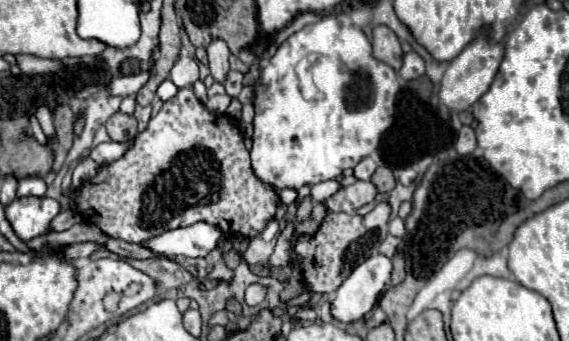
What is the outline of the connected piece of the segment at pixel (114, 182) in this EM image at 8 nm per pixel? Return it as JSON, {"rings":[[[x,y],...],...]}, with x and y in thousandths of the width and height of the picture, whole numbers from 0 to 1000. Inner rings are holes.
{"rings":[[[336,255],[315,261],[308,284],[290,296],[283,326],[265,343],[248,390],[241,390],[216,460],[199,478],[178,484],[170,513],[149,531],[125,572],[125,584],[149,648],[167,654],[185,689],[216,701],[223,713],[251,713],[293,672],[329,666],[346,648],[378,660],[399,695],[427,689],[445,701],[480,642],[490,595],[487,560],[480,560],[473,537],[459,537],[459,525],[445,513],[438,443],[431,437],[420,361],[402,337],[364,326],[364,314],[343,284]]]}

